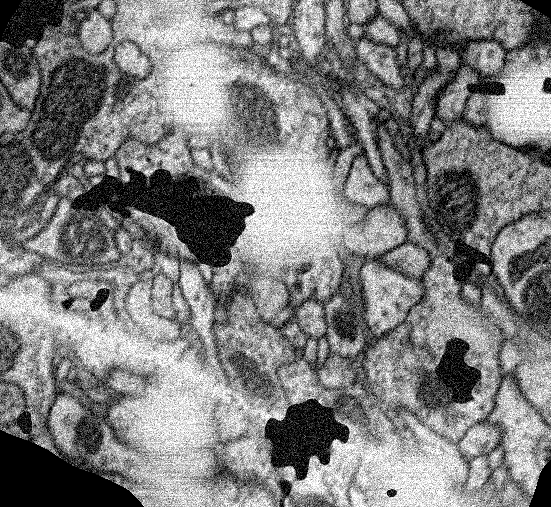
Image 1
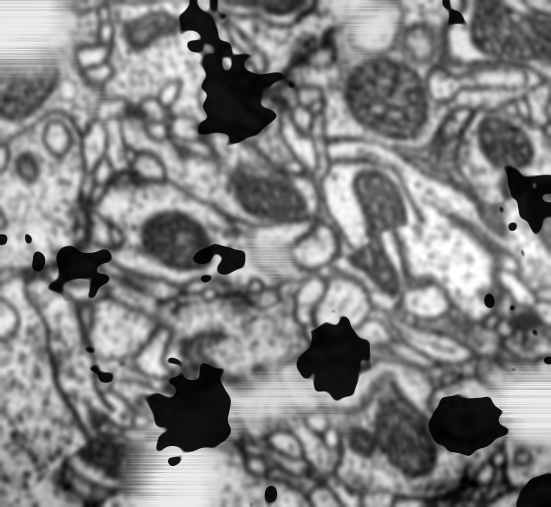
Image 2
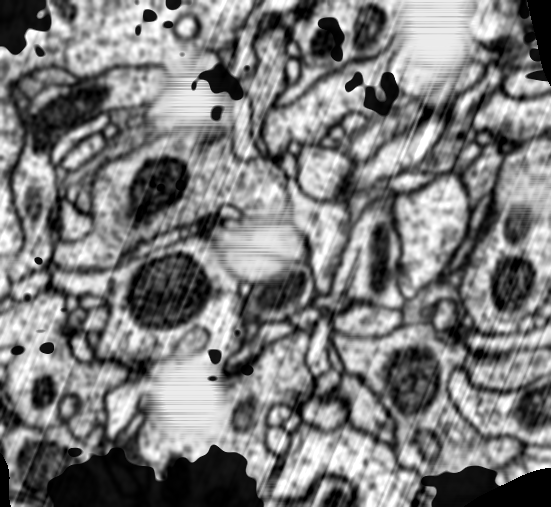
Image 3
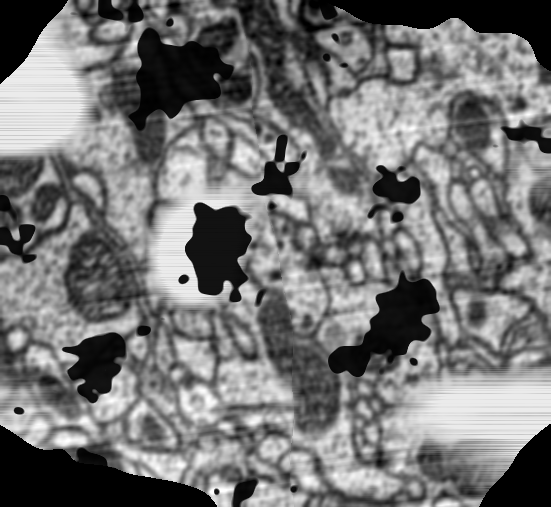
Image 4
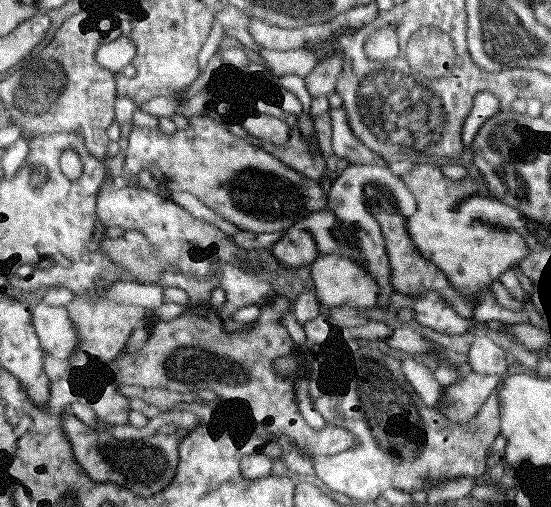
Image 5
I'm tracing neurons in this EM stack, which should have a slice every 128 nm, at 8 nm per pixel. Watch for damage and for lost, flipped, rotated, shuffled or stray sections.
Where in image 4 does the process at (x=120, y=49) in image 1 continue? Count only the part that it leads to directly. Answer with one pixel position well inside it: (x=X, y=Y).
(x=307, y=402)

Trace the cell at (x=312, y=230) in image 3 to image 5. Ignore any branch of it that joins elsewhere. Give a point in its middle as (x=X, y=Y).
(x=305, y=308)

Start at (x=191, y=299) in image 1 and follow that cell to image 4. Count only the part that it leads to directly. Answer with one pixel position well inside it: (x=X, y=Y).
(x=373, y=261)

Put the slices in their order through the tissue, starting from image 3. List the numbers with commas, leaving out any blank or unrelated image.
3, 2, 5, 4, 1

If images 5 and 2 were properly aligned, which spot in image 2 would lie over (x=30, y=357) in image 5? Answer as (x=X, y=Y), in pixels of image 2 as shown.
(x=66, y=349)

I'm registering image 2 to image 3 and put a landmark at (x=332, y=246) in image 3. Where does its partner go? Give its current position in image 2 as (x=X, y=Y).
(x=344, y=239)

